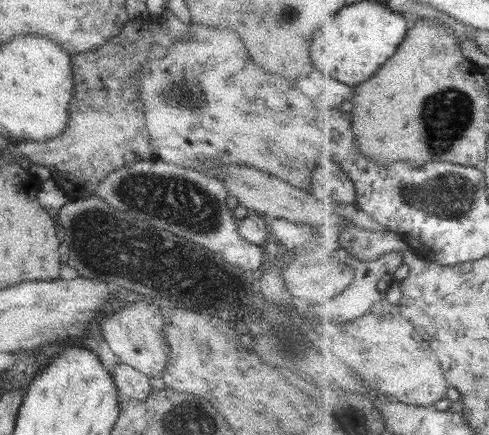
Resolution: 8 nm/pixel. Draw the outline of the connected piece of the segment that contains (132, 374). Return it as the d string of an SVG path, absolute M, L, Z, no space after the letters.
M117 363L116 368L112 371L112 376L122 399L142 402L153 391L151 378L128 365Z

